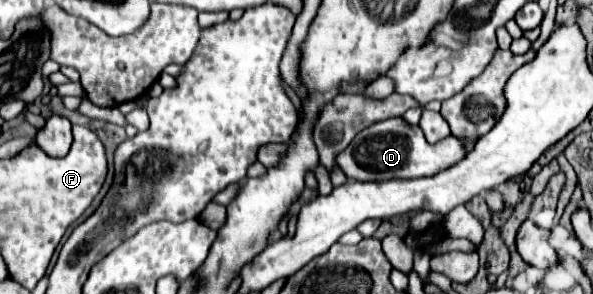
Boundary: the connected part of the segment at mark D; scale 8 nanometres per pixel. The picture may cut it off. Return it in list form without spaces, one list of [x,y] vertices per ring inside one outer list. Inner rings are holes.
[[[389,118],[375,122],[353,138],[353,142],[337,156],[337,164],[343,168],[347,178],[371,182],[391,178],[423,178],[433,176],[465,158],[465,146],[457,138],[449,136],[443,142],[429,144],[419,126],[407,124],[403,118]]]

